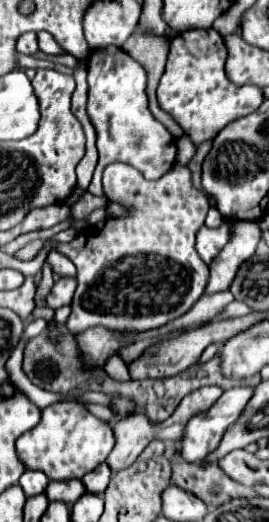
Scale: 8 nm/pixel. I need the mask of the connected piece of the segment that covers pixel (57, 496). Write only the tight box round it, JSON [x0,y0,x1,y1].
[47,480,85,504]

